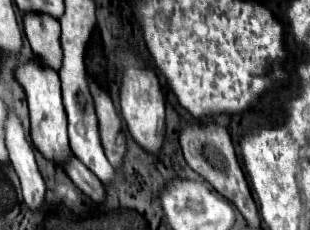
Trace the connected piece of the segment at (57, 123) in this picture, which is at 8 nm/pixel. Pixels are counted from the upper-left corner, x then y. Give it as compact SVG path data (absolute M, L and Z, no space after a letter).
M34 60L34 62L18 68L16 78L24 86L28 106L30 106L30 122L32 122L30 138L32 138L32 144L50 162L64 166L72 158L72 150L68 144L68 120L66 120L66 112L64 112L64 104L62 104L58 74L50 68L42 68L42 64L38 60Z

